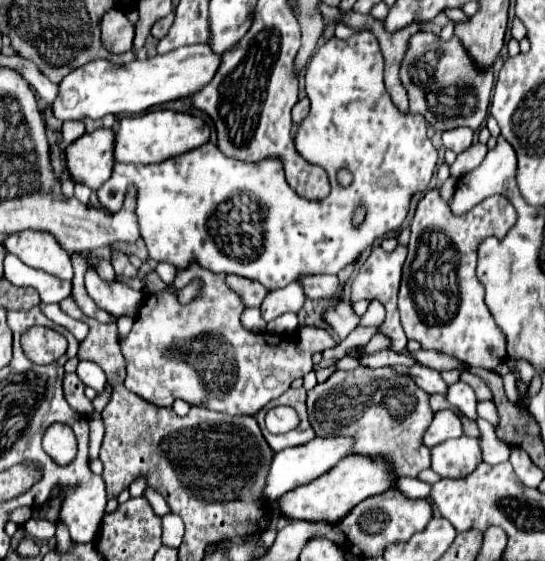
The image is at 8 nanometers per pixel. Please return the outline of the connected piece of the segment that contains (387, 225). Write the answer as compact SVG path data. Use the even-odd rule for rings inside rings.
M357 32L353 34L351 38L347 40L339 40L339 38L329 38L321 48L315 50L315 54L311 56L307 68L305 68L305 91L310 100L310 110L305 120L299 122L297 126L297 134L295 134L295 150L297 154L301 154L307 162L323 162L323 168L327 170L329 174L329 182L331 182L331 194L327 198L323 198L321 202L309 202L301 196L295 194L295 190L285 182L285 170L283 170L283 162L279 158L265 158L261 162L255 162L255 164L247 164L247 162L241 162L241 160L235 160L235 158L229 158L225 156L213 142L207 142L203 144L201 148L197 150L191 150L191 152L185 152L181 156L173 156L165 162L159 162L159 164L147 164L147 166L133 166L133 164L115 164L113 168L113 176L109 182L105 182L99 190L97 190L97 196L99 196L99 202L109 210L109 212L119 212L123 208L123 200L125 200L125 192L127 188L133 184L137 186L137 208L135 208L135 214L137 214L137 222L139 222L139 230L141 230L141 238L145 240L147 244L147 250L149 250L149 258L155 260L155 262L167 262L167 264L173 264L177 270L185 270L189 268L191 264L199 264L211 272L223 272L223 274L237 274L237 276L243 276L243 278L251 278L251 280L257 280L261 282L265 288L285 288L287 284L299 280L301 276L315 276L315 274L337 274L341 268L345 268L347 264L351 264L355 258L359 258L359 254L371 246L377 238L389 234L389 232L395 232L407 212L409 212L409 202L411 202L411 196L417 194L417 192L425 192L427 186L429 186L429 180L433 176L433 170L437 168L437 150L433 148L431 140L427 138L427 122L423 116L419 114L411 114L411 112L401 112L389 98L387 90L385 90L385 84L383 84L383 54L379 50L379 42L377 38L371 34L371 32ZM339 170L349 170L353 174L353 182L351 186L343 188L339 182L337 182L337 172ZM357 208L365 208L365 218L361 224L355 224L353 222L353 214Z

